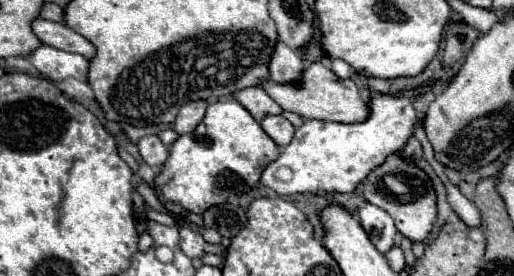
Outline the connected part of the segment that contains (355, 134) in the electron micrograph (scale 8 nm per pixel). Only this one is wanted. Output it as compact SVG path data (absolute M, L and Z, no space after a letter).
M429 86L373 98L369 100L373 110L361 124L317 124L317 120L305 120L305 124L295 130L291 144L281 148L281 156L263 170L259 184L275 190L279 196L353 192L389 154L403 150L415 124L415 108L411 106L411 100L425 92L429 92Z

